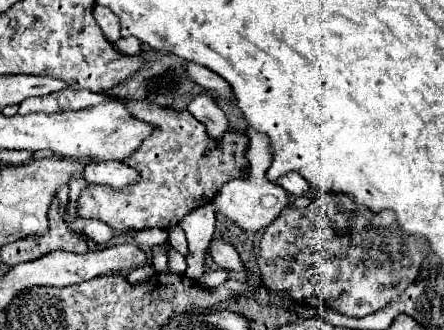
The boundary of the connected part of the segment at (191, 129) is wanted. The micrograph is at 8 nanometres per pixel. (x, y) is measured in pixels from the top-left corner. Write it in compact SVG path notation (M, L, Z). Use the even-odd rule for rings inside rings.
M129 100L129 110L135 118L155 126L155 132L145 138L145 142L131 158L125 160L125 164L141 172L141 182L121 190L97 184L87 186L79 198L79 216L83 218L103 220L117 232L123 232L127 228L169 230L175 228L191 210L209 204L225 182L241 178L243 166L249 166L245 158L247 136L243 134L227 132L221 146L213 150L213 154L207 154L205 150L213 146L211 138L207 136L205 126L187 110L177 112L149 104L145 100Z

